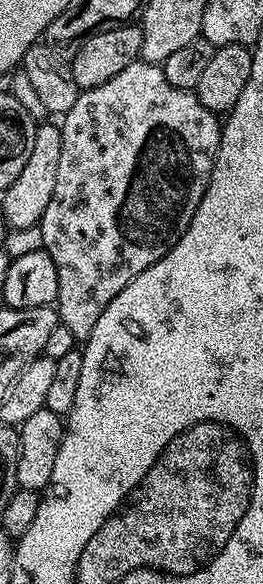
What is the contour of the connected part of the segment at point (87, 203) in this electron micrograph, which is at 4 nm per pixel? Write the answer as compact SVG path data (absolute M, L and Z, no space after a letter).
M137 60L132 62L114 80L106 80L106 84L98 84L98 88L81 90L78 100L74 100L74 108L62 115L59 123L62 132L62 156L58 159L58 180L54 184L54 196L50 196L50 204L46 204L46 212L40 221L42 228L42 240L44 251L54 260L54 268L58 268L58 296L55 300L55 307L58 311L59 325L70 328L70 332L76 338L77 343L87 342L90 332L94 332L94 324L98 324L98 316L106 312L110 300L126 288L150 264L162 260L174 244L178 244L180 237L186 232L202 196L206 192L208 182L212 179L212 169L216 153L220 147L220 132L222 122L217 115L213 114L199 102L195 93L182 88L174 88L170 80L166 80L163 69L157 63Z

